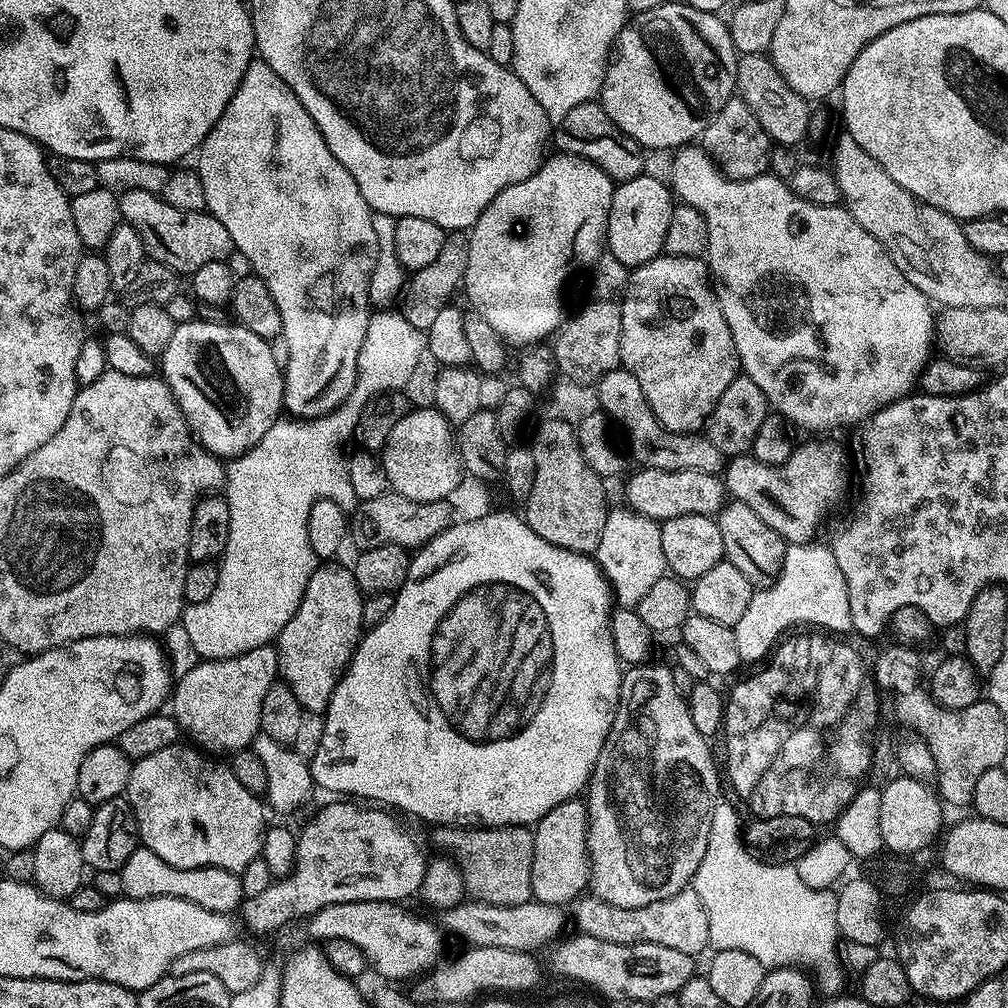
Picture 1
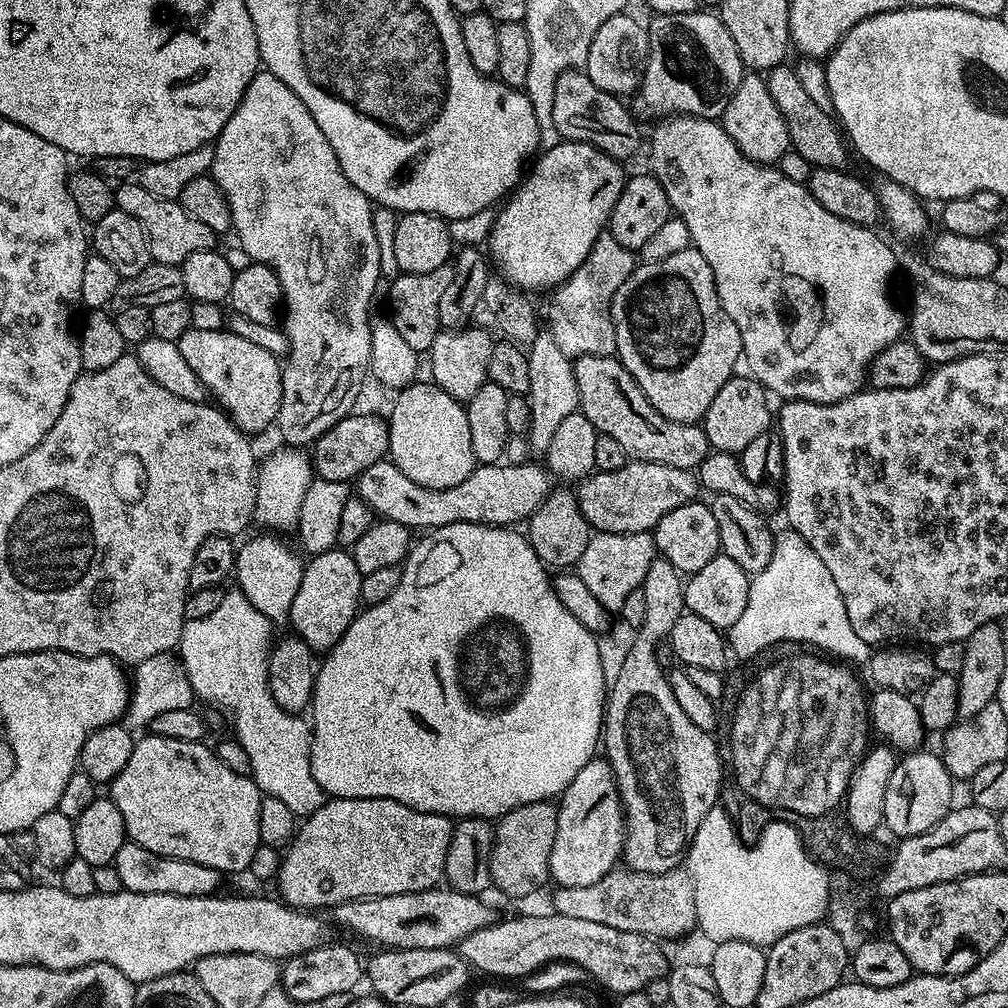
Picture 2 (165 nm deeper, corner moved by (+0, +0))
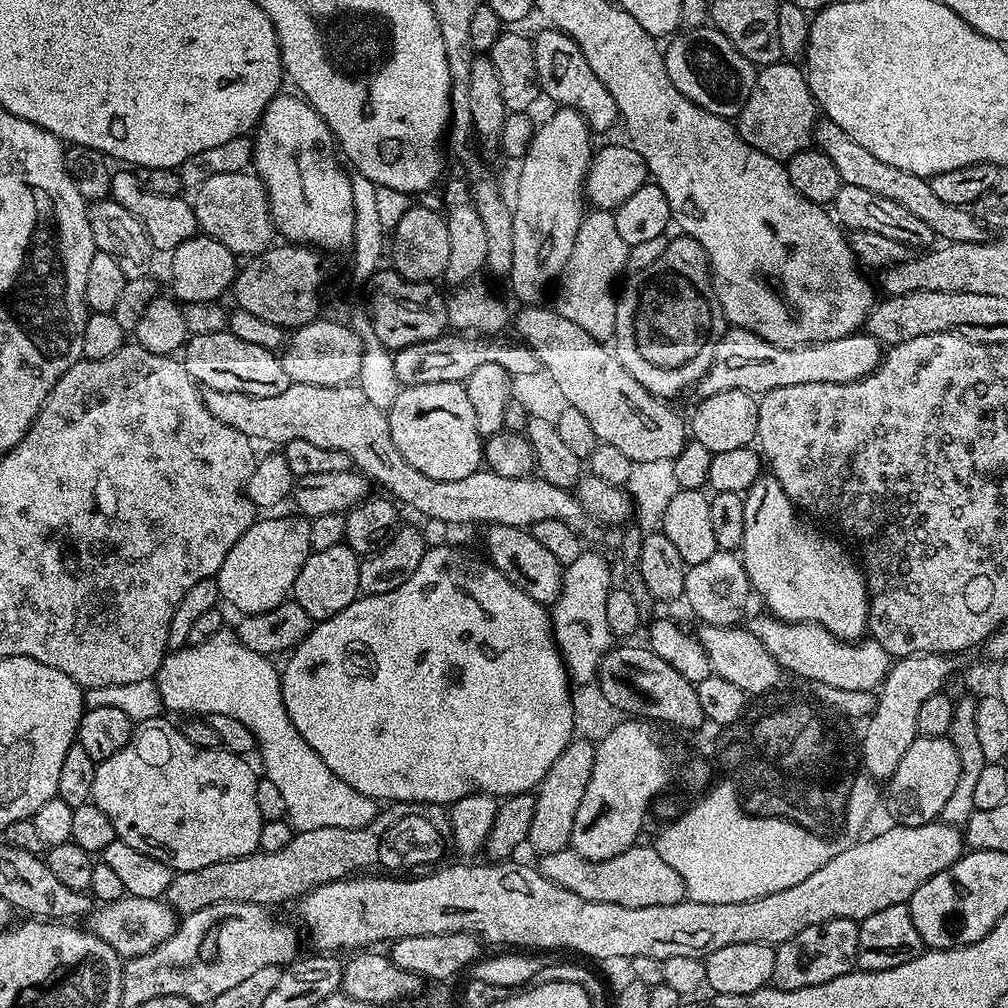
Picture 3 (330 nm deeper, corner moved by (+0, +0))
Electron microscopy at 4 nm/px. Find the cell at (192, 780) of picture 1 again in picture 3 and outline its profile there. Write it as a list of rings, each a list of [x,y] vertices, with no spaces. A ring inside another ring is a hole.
[[[157,718],[137,723],[132,729],[130,742],[126,746],[122,746],[122,750],[118,750],[118,754],[114,754],[114,758],[106,758],[97,763],[91,803],[96,804],[98,810],[102,810],[102,814],[106,814],[106,818],[110,818],[116,831],[116,839],[126,842],[126,846],[134,846],[134,850],[142,850],[142,854],[150,854],[150,858],[158,858],[158,862],[166,862],[166,866],[170,866],[173,873],[199,870],[202,866],[242,859],[256,852],[260,847],[258,834],[262,823],[258,810],[258,798],[255,797],[255,786],[258,779],[257,769],[255,772],[247,764],[249,761],[245,757],[236,756],[223,747],[199,748],[194,746],[194,742],[187,740],[179,727],[176,729],[170,721],[164,719]]]

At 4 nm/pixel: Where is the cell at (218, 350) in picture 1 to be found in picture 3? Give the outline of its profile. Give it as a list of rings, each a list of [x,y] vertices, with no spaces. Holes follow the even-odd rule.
[[[227,330],[191,337],[182,349],[182,363],[197,385],[214,390],[238,390],[258,398],[271,398],[273,394],[282,394],[282,390],[289,386],[276,352],[254,346],[251,342],[242,342],[242,338],[234,338],[234,334]]]

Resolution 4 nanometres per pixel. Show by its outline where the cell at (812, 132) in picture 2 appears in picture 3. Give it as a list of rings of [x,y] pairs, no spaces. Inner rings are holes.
[[[827,118],[817,119],[816,127],[812,130],[812,144],[834,166],[838,169],[841,181],[850,186],[862,186],[862,190],[871,190],[873,194],[879,194],[881,198],[890,198],[890,202],[898,202],[898,206],[906,206],[910,214],[915,214],[921,222],[926,222],[930,226],[933,237],[942,239],[949,244],[954,243],[978,243],[986,236],[986,229],[975,215],[968,208],[950,206],[950,202],[941,202],[934,195],[931,179],[910,174],[906,170],[898,170],[898,166],[889,166],[887,162],[881,162],[870,154],[863,146],[858,146],[842,126],[838,126],[834,121]]]

